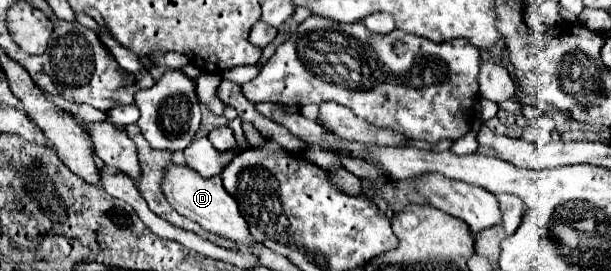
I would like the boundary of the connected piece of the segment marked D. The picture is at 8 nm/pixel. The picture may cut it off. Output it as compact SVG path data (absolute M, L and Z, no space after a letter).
M171 164L167 166L167 174L163 178L163 186L161 186L167 202L183 216L199 222L207 232L215 232L223 238L229 238L233 242L237 242L239 246L243 246L243 238L249 236L247 230L247 222L243 220L243 216L239 214L237 202L227 194L227 190L223 188L221 176L213 176L213 178L203 178L199 176L195 170L191 170L189 166L179 166L179 164Z

